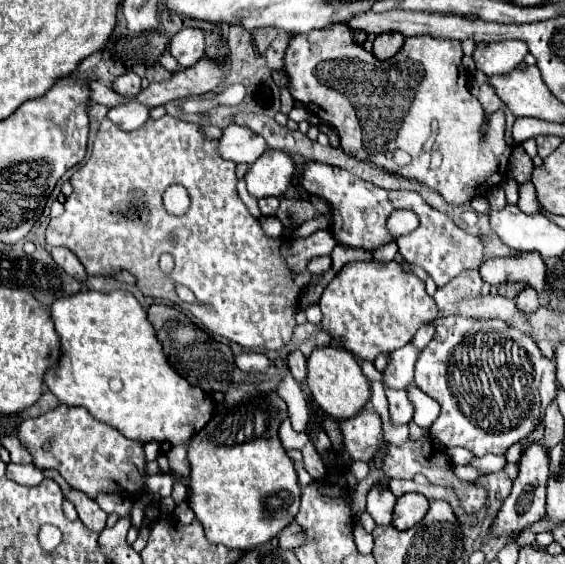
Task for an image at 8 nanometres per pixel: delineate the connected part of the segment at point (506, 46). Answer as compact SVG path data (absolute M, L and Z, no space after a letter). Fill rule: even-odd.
M500 40L490 44L476 44L474 62L476 70L486 76L510 74L528 54L528 44L524 40Z

